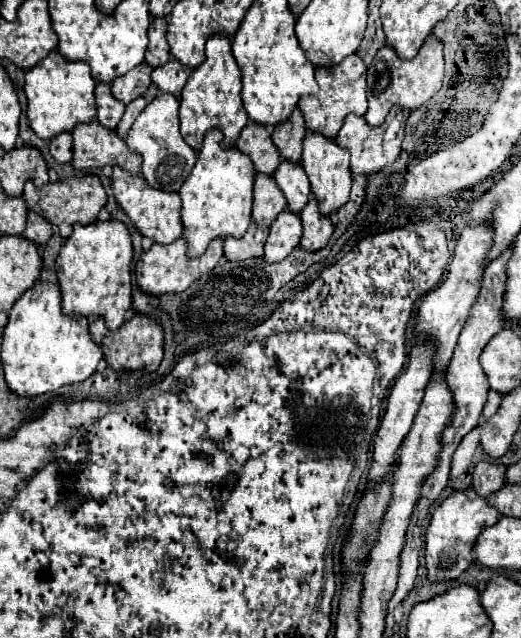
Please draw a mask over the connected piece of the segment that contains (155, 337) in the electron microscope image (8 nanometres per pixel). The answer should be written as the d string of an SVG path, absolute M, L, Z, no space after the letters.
M138 313L130 321L122 323L120 329L116 329L116 331L108 329L104 317L100 317L90 323L90 335L94 337L94 341L98 341L98 345L104 347L104 357L106 357L108 365L116 371L120 371L120 369L156 371L162 361L162 355L164 355L164 329L162 329L160 321L156 321L150 315Z

